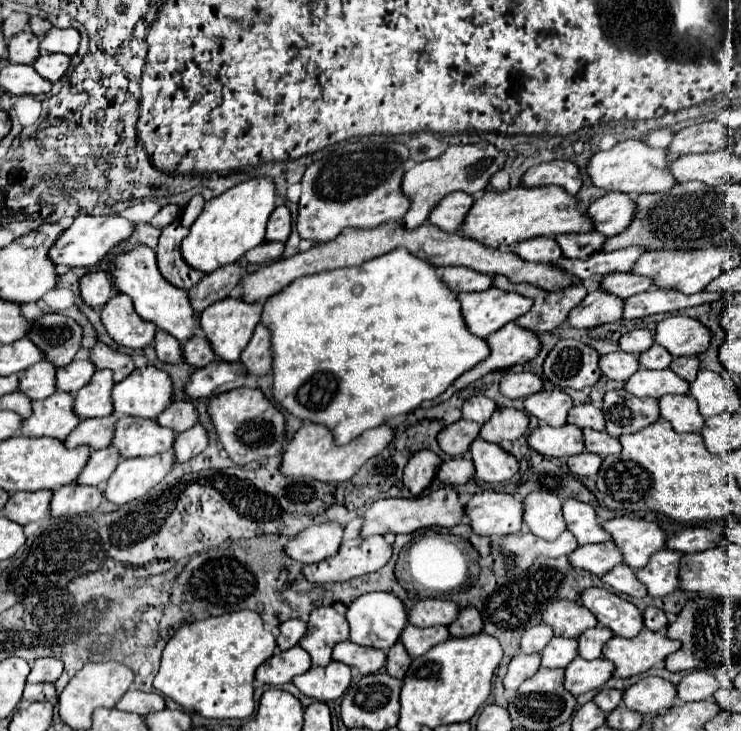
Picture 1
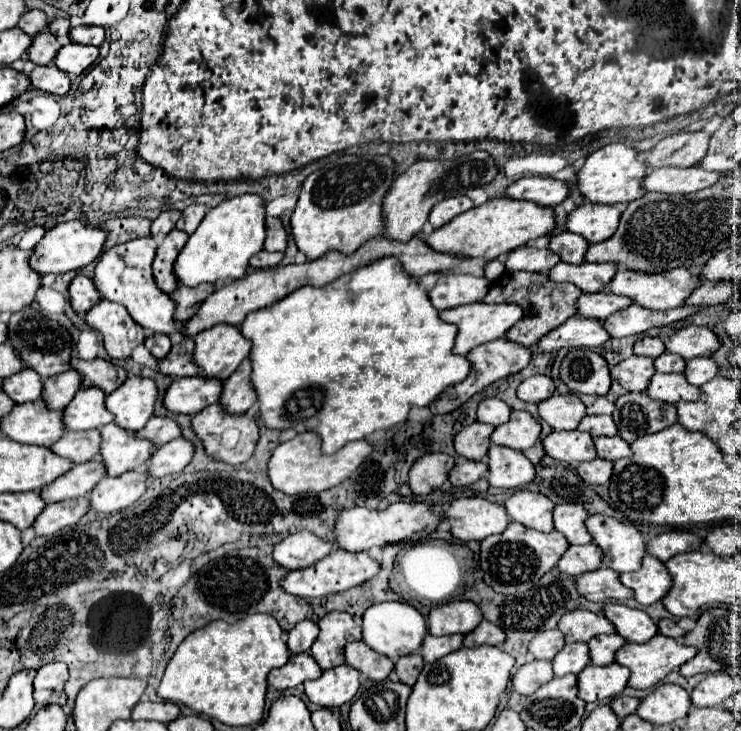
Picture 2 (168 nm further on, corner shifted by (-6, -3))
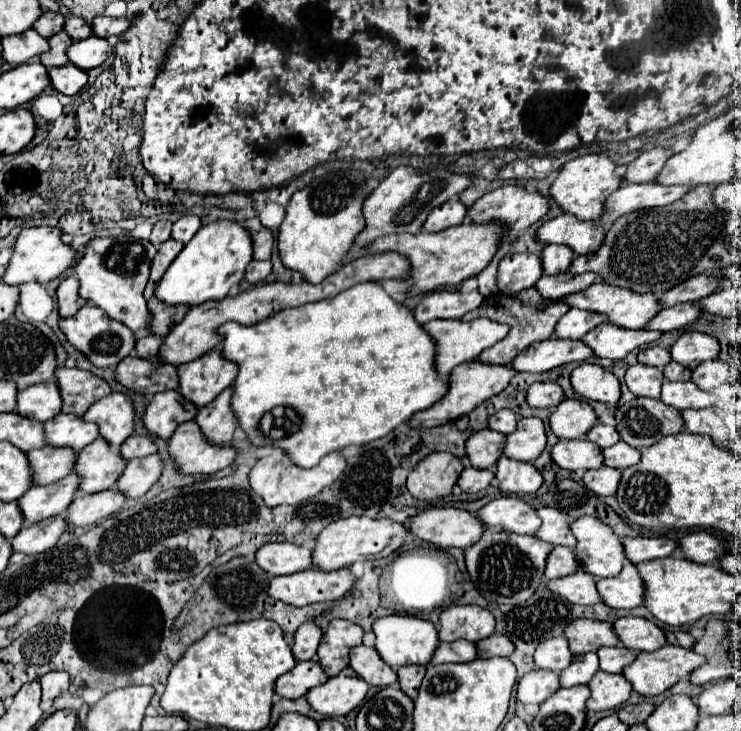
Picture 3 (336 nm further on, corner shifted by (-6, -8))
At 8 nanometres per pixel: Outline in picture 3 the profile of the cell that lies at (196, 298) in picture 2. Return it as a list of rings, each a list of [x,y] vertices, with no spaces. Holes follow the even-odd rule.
[[[151,297],[147,301],[149,311],[153,313],[153,323],[151,323],[151,333],[165,337],[173,325],[177,325],[177,321],[181,321],[181,317],[191,309],[189,305],[167,305],[163,301],[159,301],[157,297]]]

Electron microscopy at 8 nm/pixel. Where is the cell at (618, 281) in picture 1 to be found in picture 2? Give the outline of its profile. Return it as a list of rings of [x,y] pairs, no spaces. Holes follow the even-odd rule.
[[[605,292],[583,294],[583,296],[577,298],[577,316],[603,320],[603,318],[611,316],[613,312],[627,308],[629,304],[631,304],[629,298],[615,296],[615,294],[605,294]]]

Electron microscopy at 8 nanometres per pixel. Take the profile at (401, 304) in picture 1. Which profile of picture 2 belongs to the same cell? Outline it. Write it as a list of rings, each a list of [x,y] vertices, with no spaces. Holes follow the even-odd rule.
[[[381,258],[353,274],[341,276],[323,288],[303,286],[269,308],[249,314],[241,324],[241,334],[251,340],[251,386],[259,400],[257,420],[271,430],[293,428],[297,434],[315,432],[321,436],[321,452],[333,454],[353,440],[385,428],[399,426],[407,420],[411,406],[429,406],[447,386],[453,386],[471,370],[465,356],[455,356],[453,344],[457,328],[439,318],[429,296],[409,278],[397,258]],[[317,388],[323,392],[321,408],[313,418],[287,420],[285,402],[297,390]]]

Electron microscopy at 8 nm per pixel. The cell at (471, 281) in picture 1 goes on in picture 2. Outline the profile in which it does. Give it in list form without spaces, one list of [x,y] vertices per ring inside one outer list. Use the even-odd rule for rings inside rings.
[[[445,276],[437,282],[433,290],[429,290],[429,300],[437,310],[455,308],[461,304],[479,302],[489,292],[487,278],[477,276]]]

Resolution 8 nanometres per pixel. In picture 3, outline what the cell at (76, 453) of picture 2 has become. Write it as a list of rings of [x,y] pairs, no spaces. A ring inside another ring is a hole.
[[[43,447],[33,449],[27,453],[29,461],[33,465],[33,471],[37,473],[37,485],[47,485],[53,481],[63,479],[71,473],[77,461],[77,451],[71,447]]]

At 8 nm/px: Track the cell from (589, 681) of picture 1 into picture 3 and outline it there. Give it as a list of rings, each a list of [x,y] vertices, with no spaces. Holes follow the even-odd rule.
[[[597,671],[589,681],[591,697],[587,699],[587,709],[591,711],[611,711],[625,703],[631,695],[631,683],[619,673],[611,675]]]

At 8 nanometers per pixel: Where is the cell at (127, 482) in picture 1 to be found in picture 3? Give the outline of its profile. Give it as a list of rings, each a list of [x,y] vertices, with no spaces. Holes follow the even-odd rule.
[[[117,487],[91,495],[77,495],[67,509],[67,521],[79,527],[91,525],[103,517],[117,513],[125,505],[125,501],[127,501],[125,493],[119,491]]]

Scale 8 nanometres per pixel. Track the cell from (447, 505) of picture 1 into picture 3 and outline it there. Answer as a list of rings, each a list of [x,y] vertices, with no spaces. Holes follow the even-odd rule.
[[[369,517],[337,519],[319,533],[317,547],[313,551],[313,563],[323,571],[343,569],[355,561],[365,561],[365,559],[395,553],[405,543],[407,535],[409,535],[409,529],[403,523],[397,523],[393,519],[369,519]]]

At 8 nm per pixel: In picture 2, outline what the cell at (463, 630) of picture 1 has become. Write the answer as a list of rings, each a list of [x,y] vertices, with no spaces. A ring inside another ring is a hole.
[[[483,620],[473,632],[469,632],[465,636],[465,642],[463,646],[465,648],[475,648],[475,646],[483,646],[483,644],[489,644],[489,646],[501,646],[505,642],[505,632],[501,628],[497,628],[495,624]]]

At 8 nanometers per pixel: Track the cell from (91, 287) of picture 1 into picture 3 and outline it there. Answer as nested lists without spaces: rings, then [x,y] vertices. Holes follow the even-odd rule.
[[[75,277],[63,279],[63,283],[57,289],[57,301],[59,301],[59,315],[61,317],[73,317],[87,303],[79,295],[79,281]]]

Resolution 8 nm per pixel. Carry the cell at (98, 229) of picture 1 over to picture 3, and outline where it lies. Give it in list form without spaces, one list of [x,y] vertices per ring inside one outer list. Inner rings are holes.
[[[57,227],[23,229],[17,237],[13,257],[11,257],[7,271],[5,271],[5,277],[3,277],[7,281],[7,285],[21,285],[27,281],[49,283],[49,281],[61,277],[69,267],[73,267],[79,259],[77,251],[73,249],[73,245],[65,243],[61,237],[63,237],[63,231]]]

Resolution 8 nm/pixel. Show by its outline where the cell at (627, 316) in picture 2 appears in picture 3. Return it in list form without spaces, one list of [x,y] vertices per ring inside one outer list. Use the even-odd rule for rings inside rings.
[[[601,323],[595,329],[591,329],[583,341],[593,349],[597,357],[607,357],[607,359],[623,359],[627,353],[633,349],[653,343],[661,337],[661,331],[651,331],[651,329],[623,329],[619,325]]]

